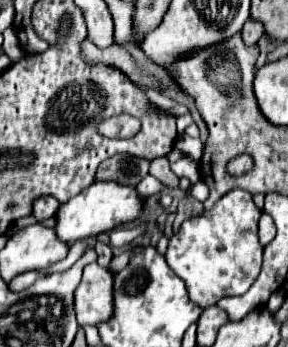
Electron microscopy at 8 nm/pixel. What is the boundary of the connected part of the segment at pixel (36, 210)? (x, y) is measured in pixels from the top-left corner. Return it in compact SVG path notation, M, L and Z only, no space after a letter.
M44 195L44 197L40 197L40 199L36 199L34 201L34 205L32 205L32 215L38 219L38 221L42 221L42 219L48 219L48 217L54 217L54 211L58 211L58 199L54 199L54 197L50 197L50 195Z

